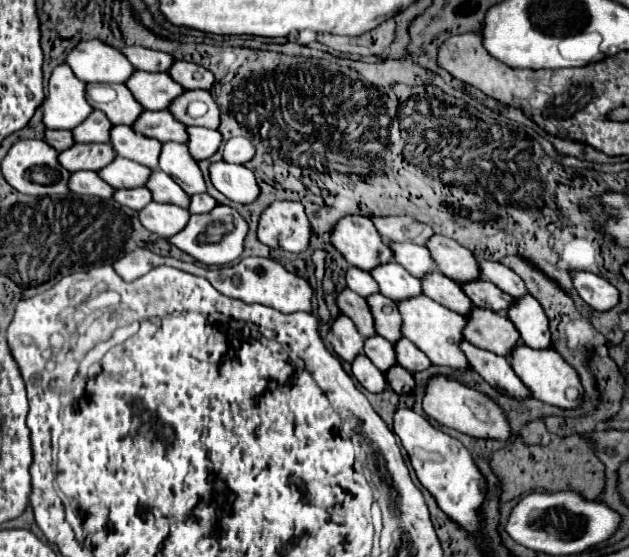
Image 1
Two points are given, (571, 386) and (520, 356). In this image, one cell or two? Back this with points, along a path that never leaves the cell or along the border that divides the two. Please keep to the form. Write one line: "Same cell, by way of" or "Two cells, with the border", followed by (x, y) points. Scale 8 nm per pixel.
Same cell, by way of (566, 378)

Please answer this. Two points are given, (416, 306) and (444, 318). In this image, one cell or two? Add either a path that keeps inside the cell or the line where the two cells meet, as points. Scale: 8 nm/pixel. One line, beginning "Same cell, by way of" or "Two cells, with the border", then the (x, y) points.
Same cell, by way of (424, 314)

